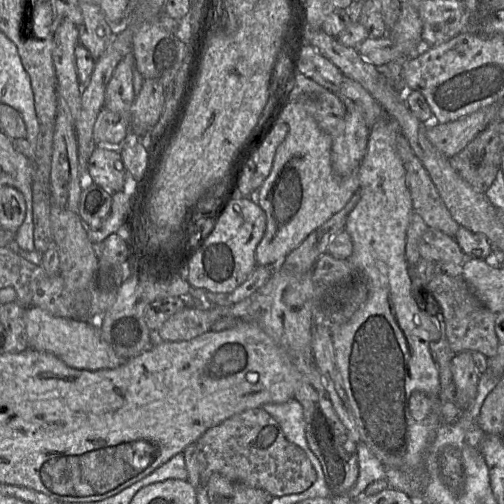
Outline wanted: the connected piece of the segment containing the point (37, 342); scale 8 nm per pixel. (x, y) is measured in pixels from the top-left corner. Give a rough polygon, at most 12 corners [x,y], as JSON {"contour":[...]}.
{"contour":[[25,309],[29,348],[71,368],[124,363],[90,322]]}

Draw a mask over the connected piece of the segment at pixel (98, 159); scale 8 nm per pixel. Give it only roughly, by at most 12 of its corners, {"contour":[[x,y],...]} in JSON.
{"contour":[[96,146],[88,160],[93,183],[113,194],[128,171],[119,152]]}

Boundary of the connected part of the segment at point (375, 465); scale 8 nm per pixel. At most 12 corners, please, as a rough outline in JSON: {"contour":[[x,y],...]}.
{"contour":[[357,443],[359,472],[343,495],[363,495],[372,482],[385,478],[384,465],[366,443]]}

